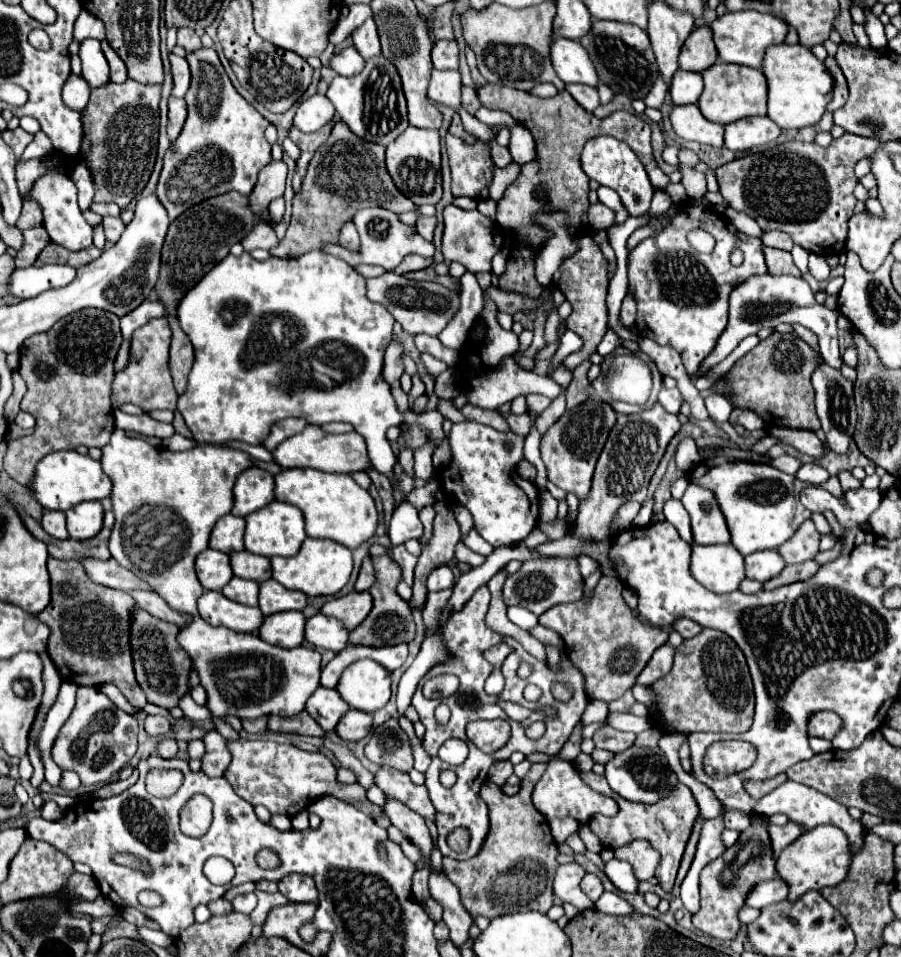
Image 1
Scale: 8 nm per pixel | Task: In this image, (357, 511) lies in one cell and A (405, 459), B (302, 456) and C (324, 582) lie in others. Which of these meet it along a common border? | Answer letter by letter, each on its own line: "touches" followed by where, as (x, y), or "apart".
A: apart
B: touches (318, 470)
C: touches (331, 539)

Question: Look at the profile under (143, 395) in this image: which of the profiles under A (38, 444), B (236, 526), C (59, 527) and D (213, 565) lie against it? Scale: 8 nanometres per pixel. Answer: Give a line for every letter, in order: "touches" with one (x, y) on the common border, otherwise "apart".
A: touches (111, 391)
B: apart
C: apart
D: apart

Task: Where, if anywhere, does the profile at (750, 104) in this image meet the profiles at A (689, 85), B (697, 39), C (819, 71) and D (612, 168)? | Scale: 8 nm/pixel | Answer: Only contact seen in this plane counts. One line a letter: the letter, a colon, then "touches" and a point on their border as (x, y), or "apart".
A: touches (703, 87)
B: touches (709, 66)
C: touches (767, 89)
D: apart

